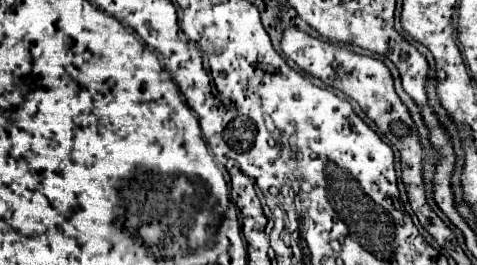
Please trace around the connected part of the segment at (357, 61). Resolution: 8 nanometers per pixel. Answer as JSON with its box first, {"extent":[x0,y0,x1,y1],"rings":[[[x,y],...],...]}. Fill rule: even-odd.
{"extent":[280,27,456,247],"rings":[[[288,27],[282,31],[280,47],[282,47],[284,55],[288,59],[292,59],[304,73],[322,79],[326,85],[328,85],[328,81],[332,81],[336,85],[334,89],[350,95],[360,105],[360,109],[366,113],[366,117],[372,119],[376,123],[376,127],[380,129],[380,133],[386,135],[386,139],[398,149],[400,165],[402,165],[402,183],[406,187],[408,201],[410,201],[412,211],[416,213],[420,225],[436,239],[436,243],[440,247],[444,247],[446,243],[456,243],[454,233],[442,223],[442,219],[426,203],[424,183],[422,183],[422,147],[418,141],[418,131],[416,131],[414,121],[410,119],[408,109],[404,107],[404,103],[400,101],[400,97],[394,91],[394,81],[392,81],[390,69],[380,59],[374,59],[368,55],[358,55],[344,47],[336,47],[328,41],[316,39],[294,27]]]}

